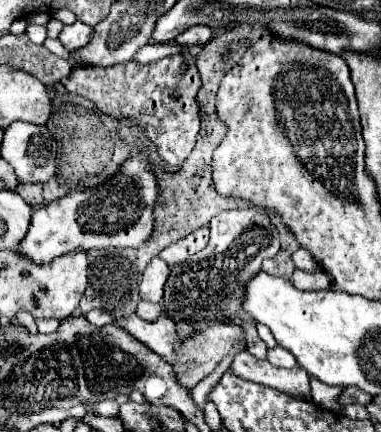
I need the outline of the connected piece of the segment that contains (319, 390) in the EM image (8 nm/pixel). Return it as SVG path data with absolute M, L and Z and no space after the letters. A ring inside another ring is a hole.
M312 378L312 400L314 400L318 406L322 406L322 408L340 412L340 410L342 410L342 404L338 402L338 398L342 396L342 392L344 392L344 388L326 386L326 384L320 384L320 380Z

